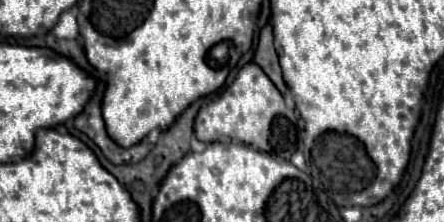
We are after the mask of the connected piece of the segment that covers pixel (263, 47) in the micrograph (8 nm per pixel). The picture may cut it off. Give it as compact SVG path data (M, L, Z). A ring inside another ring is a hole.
M264 25L258 37L258 49L254 55L254 61L264 69L264 73L272 79L272 83L286 95L288 87L282 79L282 69L278 63L278 55L274 49L274 35L272 35L272 25Z

